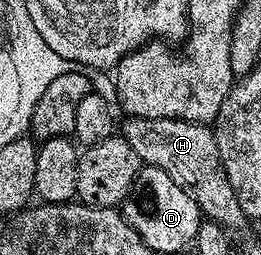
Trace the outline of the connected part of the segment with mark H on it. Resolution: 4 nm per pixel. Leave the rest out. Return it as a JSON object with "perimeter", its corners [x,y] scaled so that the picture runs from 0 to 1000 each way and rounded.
{"perimeter":[[[479,459],[460,478],[456,522],[487,561],[502,561],[502,592],[533,608],[533,624],[556,647],[609,655],[747,780],[755,808],[789,839],[808,843],[812,863],[877,875],[900,839],[900,749],[870,702],[870,671],[839,624],[839,592],[824,561],[824,529],[797,486],[762,475],[690,475],[678,459],[613,459],[609,467],[563,467],[559,459]]]}

